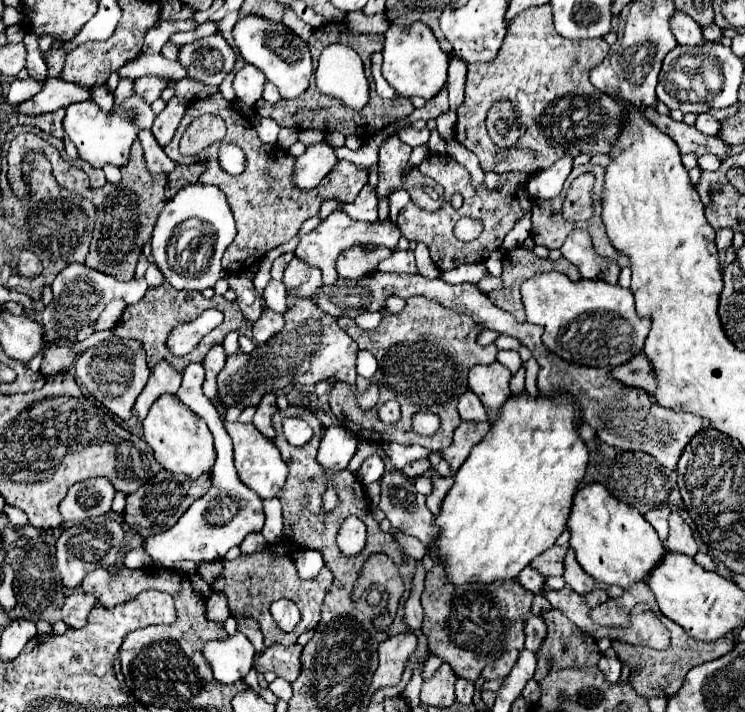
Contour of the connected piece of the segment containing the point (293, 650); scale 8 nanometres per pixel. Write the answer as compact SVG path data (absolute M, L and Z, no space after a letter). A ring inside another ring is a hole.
M274 644L260 654L256 668L260 674L272 670L278 678L294 682L300 674L300 652L302 652L302 646L298 644L288 646L288 648Z

